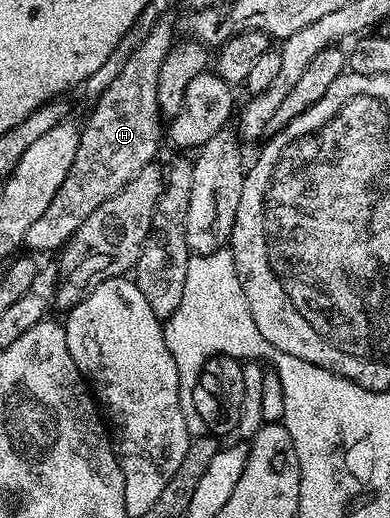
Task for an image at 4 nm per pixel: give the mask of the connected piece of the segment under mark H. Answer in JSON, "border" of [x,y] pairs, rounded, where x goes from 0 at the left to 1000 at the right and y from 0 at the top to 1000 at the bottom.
{"border":[[[433,31],[405,35],[392,44],[392,52],[372,66],[369,77],[354,85],[351,95],[336,100],[336,108],[321,129],[305,139],[305,147],[295,147],[295,154],[285,154],[285,162],[262,181],[246,183],[241,197],[249,199],[238,205],[238,222],[231,224],[228,237],[215,237],[208,253],[208,282],[197,290],[192,317],[182,324],[172,347],[162,347],[151,371],[141,371],[141,386],[131,386],[121,409],[110,409],[110,417],[100,425],[90,425],[90,432],[79,432],[79,440],[69,448],[64,467],[79,481],[154,485],[177,465],[179,456],[203,440],[203,432],[213,432],[213,425],[223,425],[223,417],[233,417],[233,409],[244,409],[244,402],[254,402],[254,394],[264,394],[264,386],[303,375],[328,355],[331,346],[344,344],[369,320],[385,319],[400,307],[392,303],[400,301],[403,288],[413,282],[413,259],[418,266],[418,243],[410,243],[418,230],[403,183],[408,131],[418,131],[418,116],[431,108],[433,95],[446,81],[441,39],[433,37]]]}

